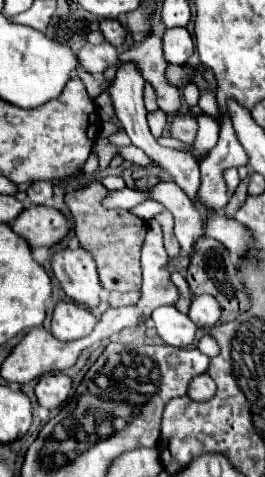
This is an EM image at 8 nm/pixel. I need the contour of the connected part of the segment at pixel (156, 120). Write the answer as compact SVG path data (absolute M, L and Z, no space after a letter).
M160 109L148 113L147 121L151 124L151 133L154 137L159 138L167 124L167 116Z

